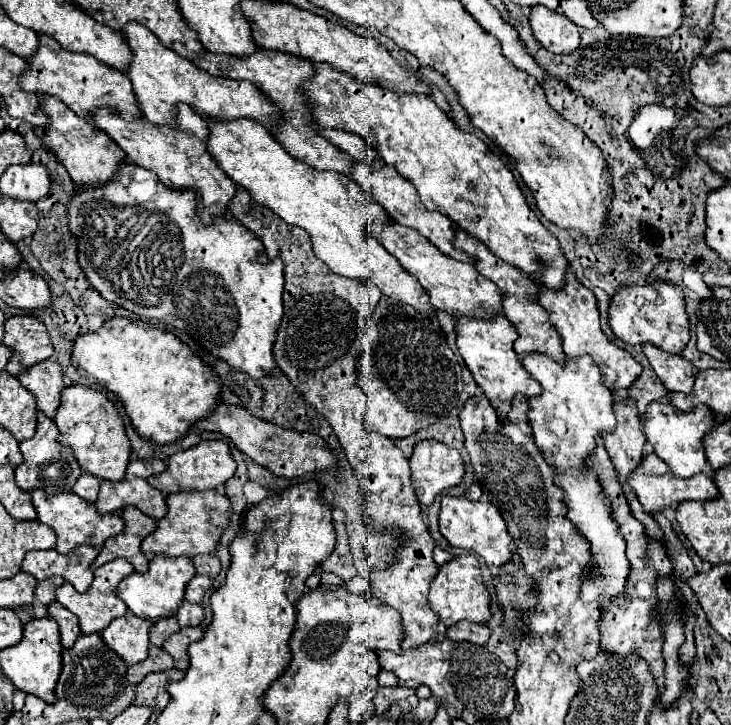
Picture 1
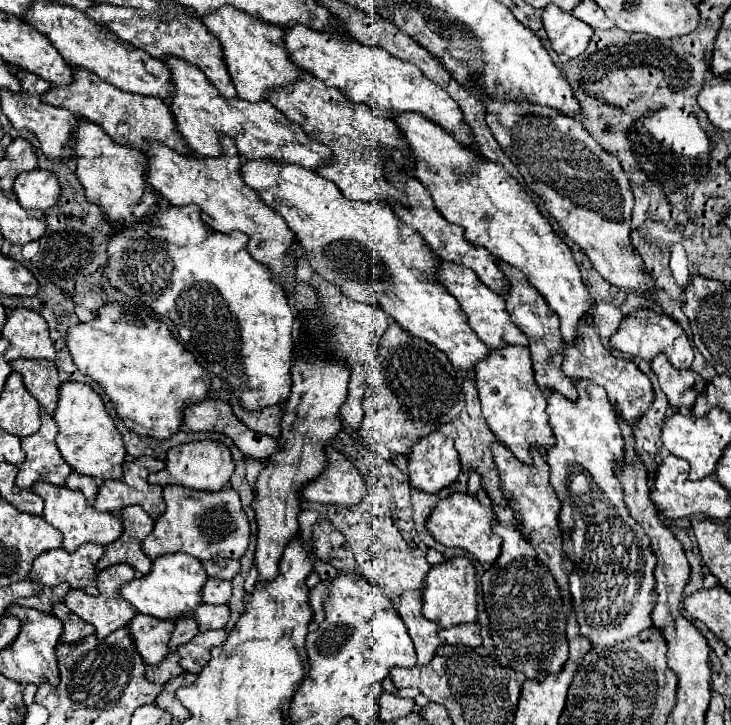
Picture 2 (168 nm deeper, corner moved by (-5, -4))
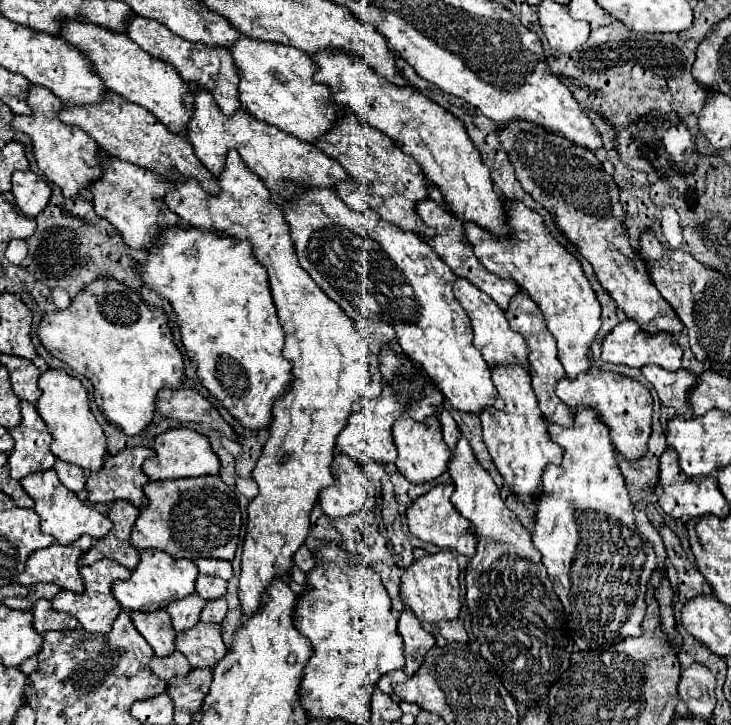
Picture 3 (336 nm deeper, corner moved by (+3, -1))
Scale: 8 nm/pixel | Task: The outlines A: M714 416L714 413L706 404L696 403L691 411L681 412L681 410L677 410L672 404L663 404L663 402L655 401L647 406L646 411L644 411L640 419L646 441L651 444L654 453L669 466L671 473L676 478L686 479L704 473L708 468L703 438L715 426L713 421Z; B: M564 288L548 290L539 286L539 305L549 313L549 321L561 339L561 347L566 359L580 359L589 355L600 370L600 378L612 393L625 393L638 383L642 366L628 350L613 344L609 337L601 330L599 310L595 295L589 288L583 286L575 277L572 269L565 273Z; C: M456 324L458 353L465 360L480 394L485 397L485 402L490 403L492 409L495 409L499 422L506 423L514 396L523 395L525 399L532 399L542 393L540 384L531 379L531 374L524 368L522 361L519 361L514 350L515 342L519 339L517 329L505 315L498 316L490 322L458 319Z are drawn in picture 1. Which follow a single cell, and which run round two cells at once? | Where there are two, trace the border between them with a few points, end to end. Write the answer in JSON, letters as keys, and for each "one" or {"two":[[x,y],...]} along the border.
{"A":"one","B":"one","C":"one"}

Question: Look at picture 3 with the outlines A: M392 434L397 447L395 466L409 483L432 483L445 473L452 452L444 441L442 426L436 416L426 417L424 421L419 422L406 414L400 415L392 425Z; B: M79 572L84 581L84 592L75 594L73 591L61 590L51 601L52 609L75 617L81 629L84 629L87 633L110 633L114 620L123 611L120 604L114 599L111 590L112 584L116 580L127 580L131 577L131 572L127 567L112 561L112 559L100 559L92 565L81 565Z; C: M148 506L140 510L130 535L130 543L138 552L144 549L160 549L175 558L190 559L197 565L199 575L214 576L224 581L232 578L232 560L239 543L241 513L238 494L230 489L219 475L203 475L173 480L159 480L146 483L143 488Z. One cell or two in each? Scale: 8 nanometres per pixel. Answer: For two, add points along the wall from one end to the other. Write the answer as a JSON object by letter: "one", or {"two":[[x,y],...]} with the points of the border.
{"A":"one","B":"one","C":{"two":[[194,561],[200,557],[215,557],[230,561]]}}

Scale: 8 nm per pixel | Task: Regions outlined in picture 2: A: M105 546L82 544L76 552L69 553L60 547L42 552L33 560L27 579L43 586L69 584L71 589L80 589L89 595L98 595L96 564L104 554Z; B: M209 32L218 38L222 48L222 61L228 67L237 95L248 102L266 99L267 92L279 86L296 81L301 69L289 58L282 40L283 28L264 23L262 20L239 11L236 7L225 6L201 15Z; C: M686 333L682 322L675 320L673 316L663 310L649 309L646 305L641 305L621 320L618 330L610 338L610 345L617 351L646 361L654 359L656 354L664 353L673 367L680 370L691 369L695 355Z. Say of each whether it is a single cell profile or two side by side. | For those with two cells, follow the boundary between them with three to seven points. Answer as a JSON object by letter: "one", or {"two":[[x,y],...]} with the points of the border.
{"A":"one","B":"one","C":"one"}

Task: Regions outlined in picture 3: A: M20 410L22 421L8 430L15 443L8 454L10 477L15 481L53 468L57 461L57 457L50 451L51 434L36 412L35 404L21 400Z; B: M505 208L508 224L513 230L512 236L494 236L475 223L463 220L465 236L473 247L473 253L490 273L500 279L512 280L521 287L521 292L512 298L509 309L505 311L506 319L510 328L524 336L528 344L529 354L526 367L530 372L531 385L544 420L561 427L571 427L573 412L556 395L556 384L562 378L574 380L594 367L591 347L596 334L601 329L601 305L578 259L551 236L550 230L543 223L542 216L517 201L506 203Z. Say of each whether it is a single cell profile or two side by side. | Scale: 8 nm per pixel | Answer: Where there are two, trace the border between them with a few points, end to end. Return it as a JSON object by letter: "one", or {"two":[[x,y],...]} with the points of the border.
{"A":"one","B":{"two":[[521,290],[539,309],[545,327],[556,343],[556,356],[565,377]]}}

